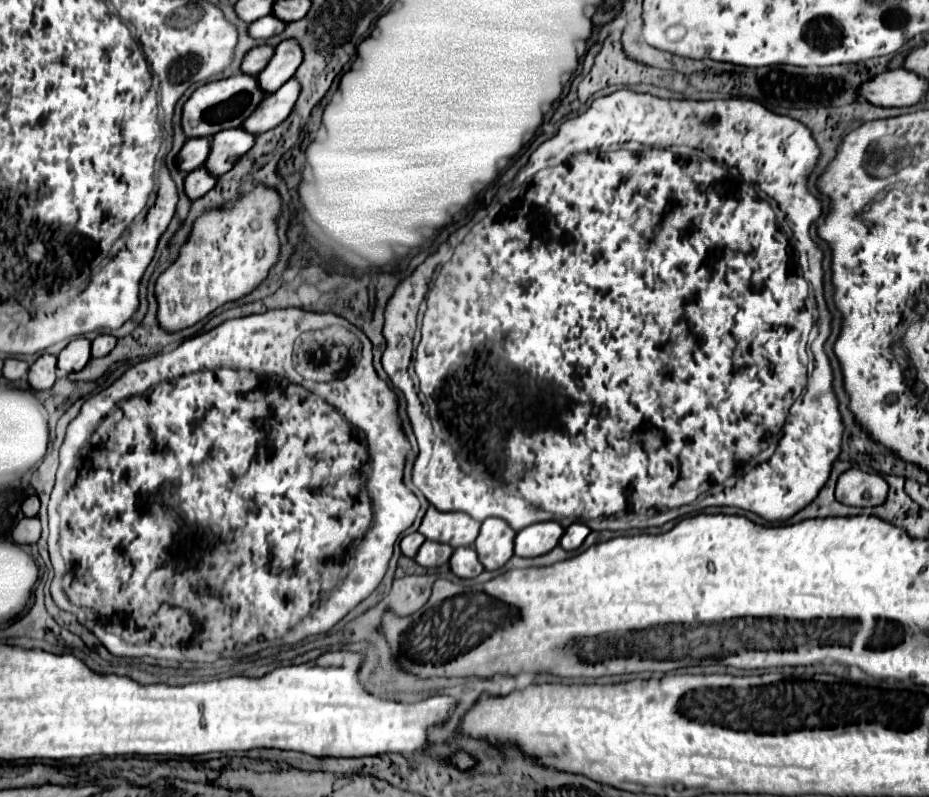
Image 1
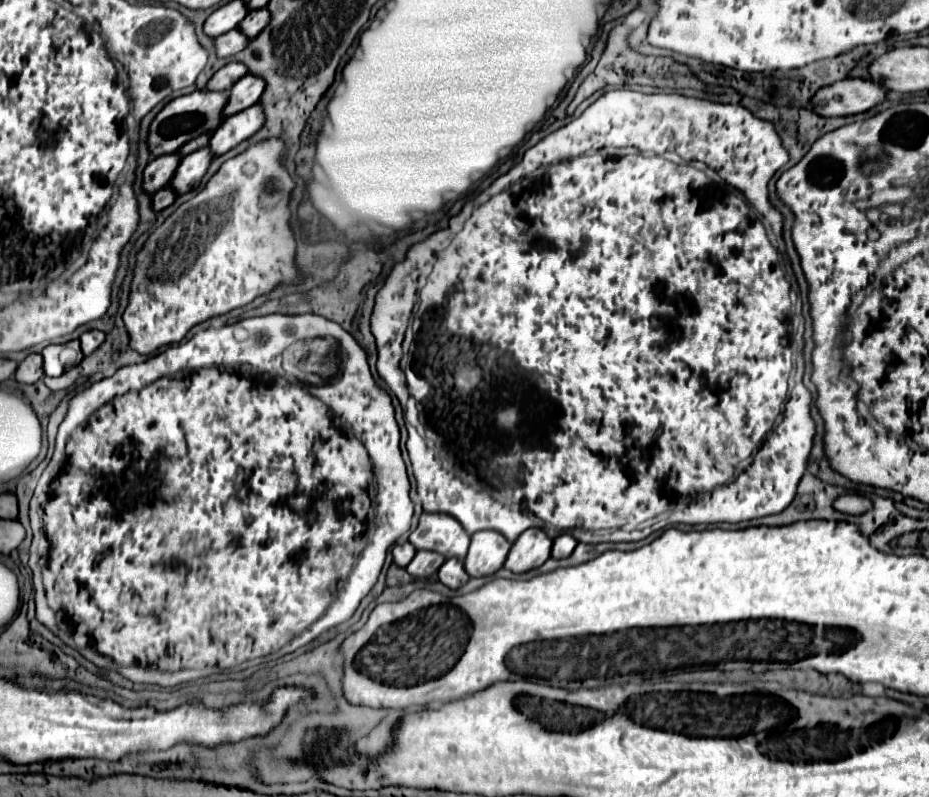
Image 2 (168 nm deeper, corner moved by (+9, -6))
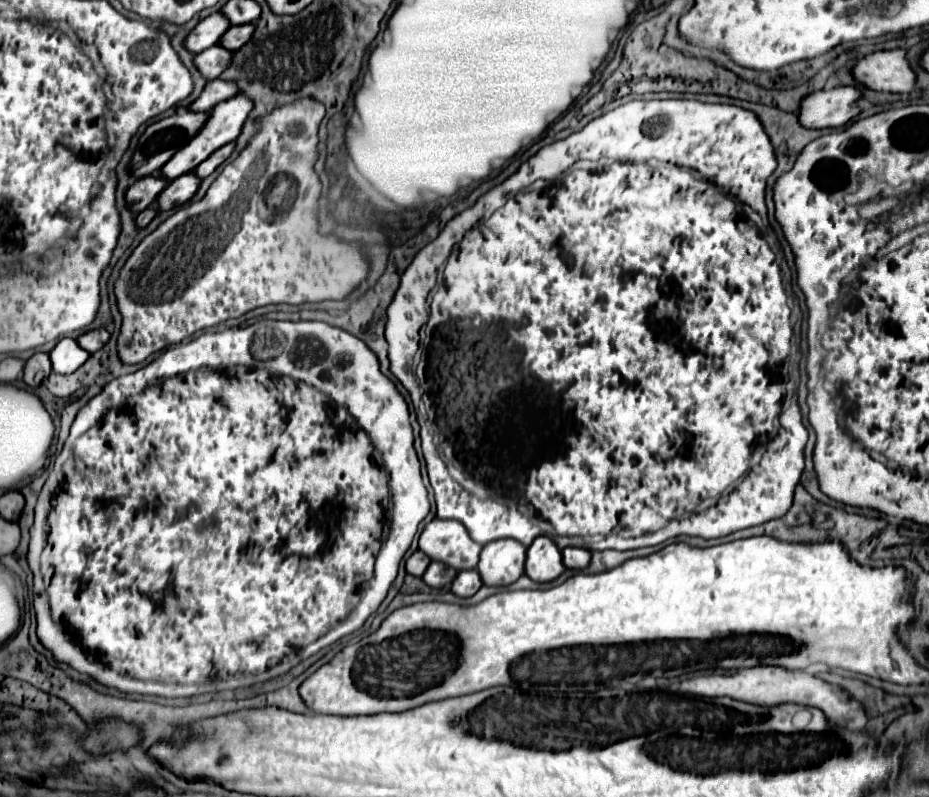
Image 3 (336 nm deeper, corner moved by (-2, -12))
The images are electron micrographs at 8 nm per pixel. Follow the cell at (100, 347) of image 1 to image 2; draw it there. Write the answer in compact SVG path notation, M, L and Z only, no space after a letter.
M89 330L89 332L81 334L79 342L81 342L81 350L83 350L83 354L89 356L89 354L93 354L93 352L105 342L105 334L99 332L99 330Z

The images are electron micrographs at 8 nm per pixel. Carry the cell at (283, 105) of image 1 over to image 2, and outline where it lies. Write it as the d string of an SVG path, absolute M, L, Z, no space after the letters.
M255 104L247 110L241 110L239 114L229 116L229 120L225 120L219 130L211 136L209 146L211 150L219 156L229 152L231 148L239 146L243 140L251 138L257 130L261 130L265 124L265 112L261 104Z

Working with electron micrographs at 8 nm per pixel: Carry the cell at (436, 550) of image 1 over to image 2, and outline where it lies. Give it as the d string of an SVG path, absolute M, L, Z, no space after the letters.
M423 550L423 552L417 552L415 558L409 562L407 572L409 572L411 576L425 576L425 578L427 578L427 576L435 574L435 572L441 568L443 562L445 562L445 558L443 558L441 554Z

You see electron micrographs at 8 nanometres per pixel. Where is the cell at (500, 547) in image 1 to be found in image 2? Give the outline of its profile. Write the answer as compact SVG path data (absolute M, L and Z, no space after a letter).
M481 530L471 536L469 554L465 556L465 570L469 576L493 576L505 562L509 554L511 542L495 532L495 530Z

